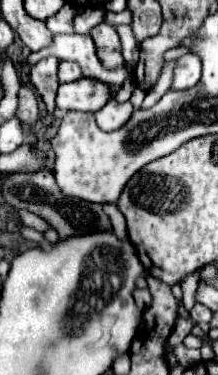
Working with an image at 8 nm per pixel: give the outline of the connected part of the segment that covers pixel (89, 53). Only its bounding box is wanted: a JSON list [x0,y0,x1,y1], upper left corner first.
[28,35,130,85]

